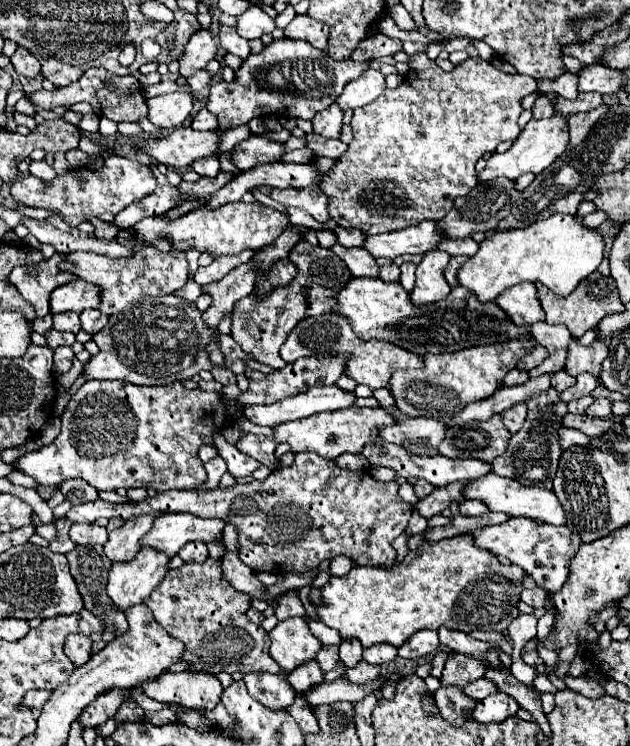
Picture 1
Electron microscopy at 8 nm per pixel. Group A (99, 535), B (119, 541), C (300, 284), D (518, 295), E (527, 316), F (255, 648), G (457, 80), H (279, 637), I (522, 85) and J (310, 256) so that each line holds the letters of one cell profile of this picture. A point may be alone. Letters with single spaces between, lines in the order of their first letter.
A
B
C J
D E
F
G I
H

